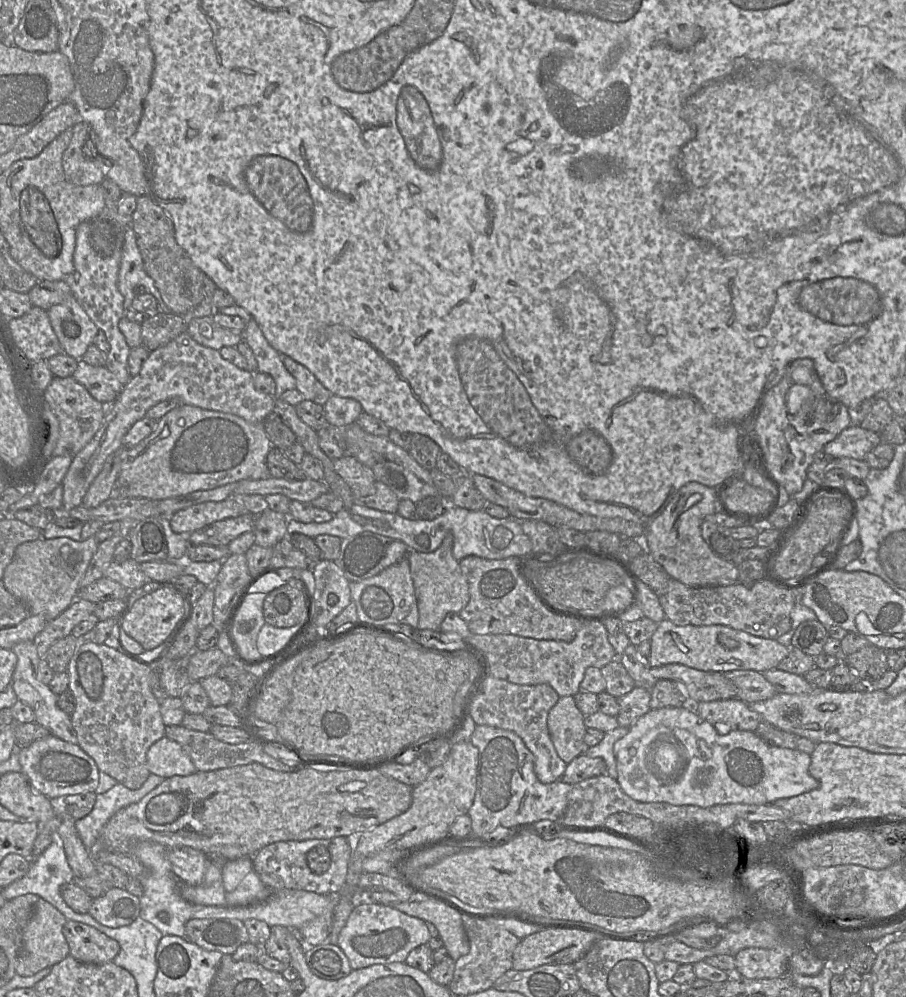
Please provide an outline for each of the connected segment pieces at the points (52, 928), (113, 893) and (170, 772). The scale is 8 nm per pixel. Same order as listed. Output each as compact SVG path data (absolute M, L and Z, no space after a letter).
M42 898L39 899L23 933L22 948L15 964L16 974L35 975L44 968L51 968L70 954L69 945L63 933L63 927L67 921L51 903Z
M113 887L93 900L89 914L102 925L117 928L130 925L141 911L140 898L126 889Z
M167 736L156 741L147 751L147 767L150 773L162 778L189 776L196 768L180 744Z

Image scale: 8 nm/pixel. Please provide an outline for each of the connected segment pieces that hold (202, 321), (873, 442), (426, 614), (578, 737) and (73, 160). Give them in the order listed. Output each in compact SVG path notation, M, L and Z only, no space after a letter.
M212 315L192 318L187 323L186 332L202 346L215 350L222 347L236 347L243 341L242 332L231 331L217 324Z
M849 426L824 447L823 453L835 459L864 460L865 456L880 443L880 434L860 426Z
M448 532L434 552L409 551L406 556L417 599L418 629L440 630L445 616L448 613L459 614L469 601L468 582L461 571L459 561L453 557L452 548L453 534Z
M573 696L559 697L548 713L547 727L551 741L566 764L588 748L584 742L584 717Z
M79 122L70 130L71 141L62 157L65 178L77 186L101 184L110 169L110 161L92 153L88 124Z

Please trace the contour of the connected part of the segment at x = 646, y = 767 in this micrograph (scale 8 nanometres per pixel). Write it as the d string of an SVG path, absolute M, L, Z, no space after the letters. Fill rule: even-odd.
M683 706L650 709L629 727L623 738L614 743L613 753L617 766L617 782L629 797L638 802L665 802L702 808L736 803L764 805L819 787L819 782L809 773L809 754L771 745L751 731L732 730L728 734L720 735L714 725L700 718L691 708ZM661 738L668 739L667 742L678 749L678 762L670 775L662 774L653 762L653 749Z

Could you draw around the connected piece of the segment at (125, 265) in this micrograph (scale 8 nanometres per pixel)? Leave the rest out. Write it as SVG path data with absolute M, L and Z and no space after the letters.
M132 226L126 228L117 286L124 297L125 310L131 309L131 303L137 295L137 287L144 287L144 293L150 293L156 298L160 312L173 313L163 301L153 279L144 270Z

